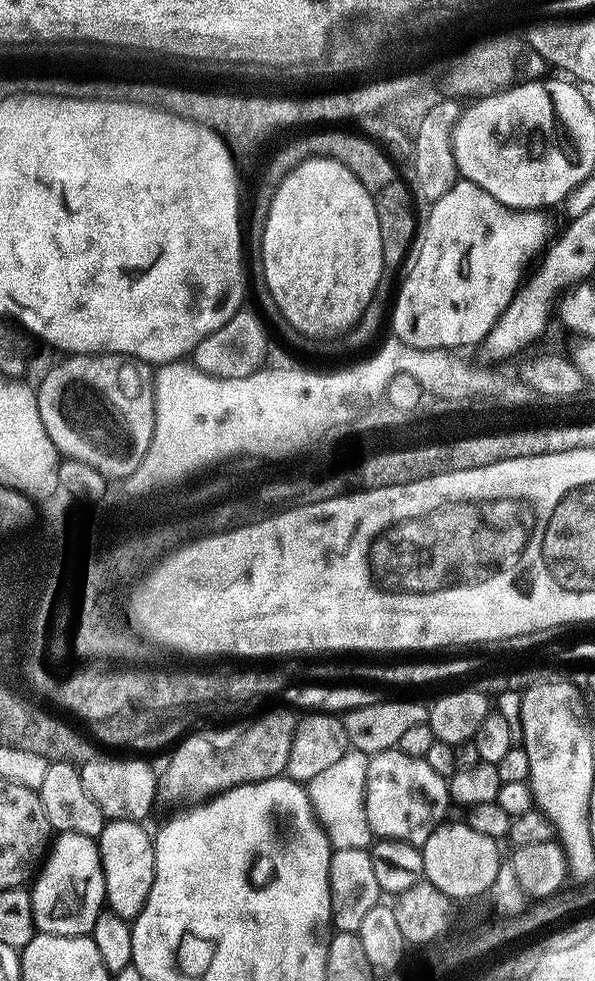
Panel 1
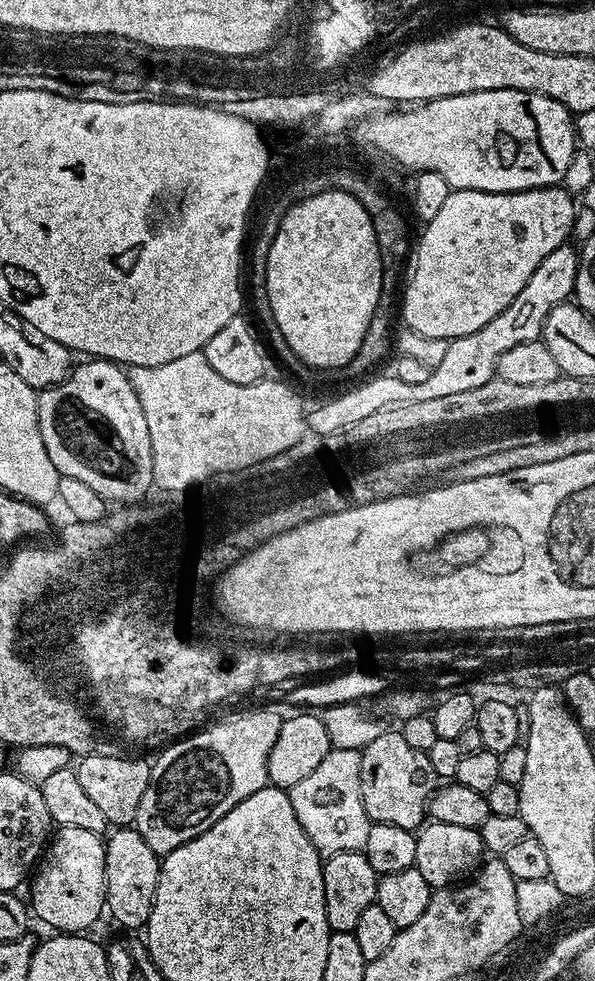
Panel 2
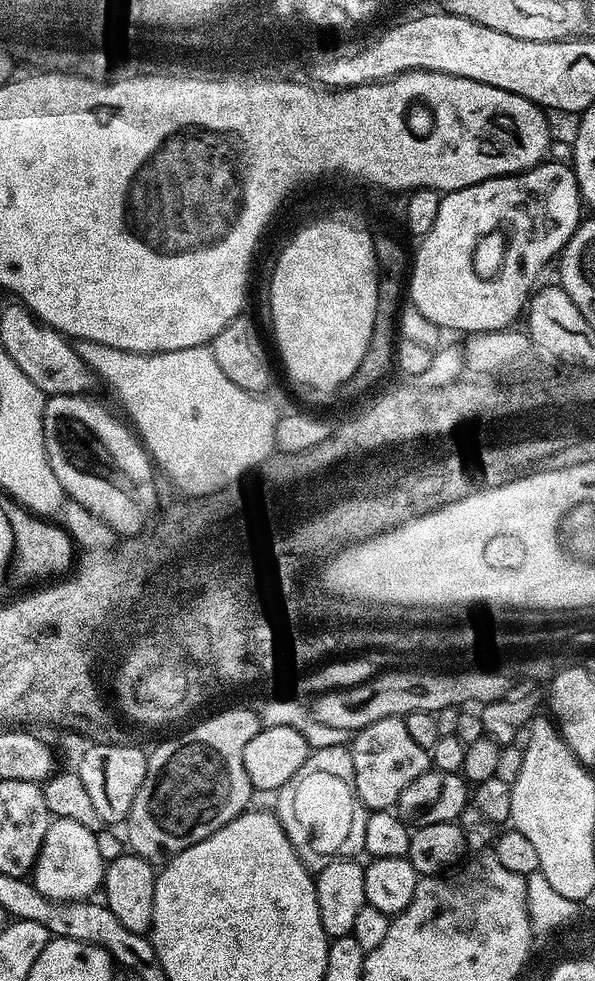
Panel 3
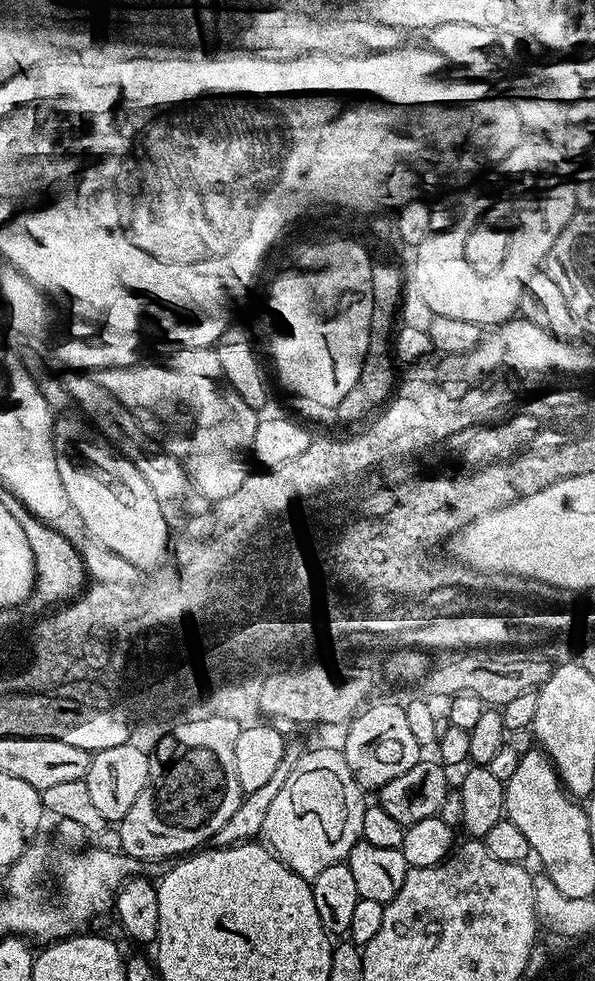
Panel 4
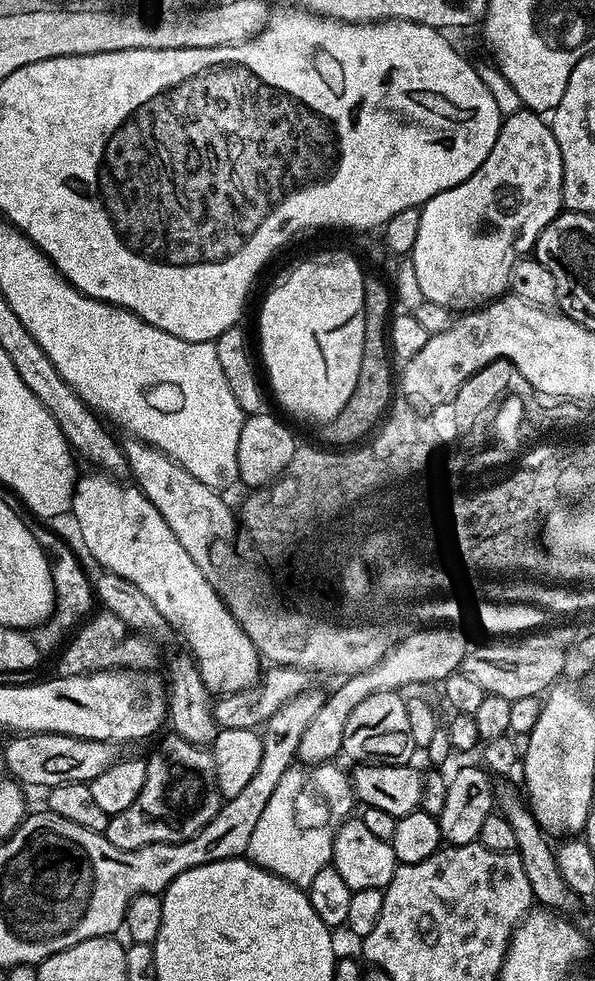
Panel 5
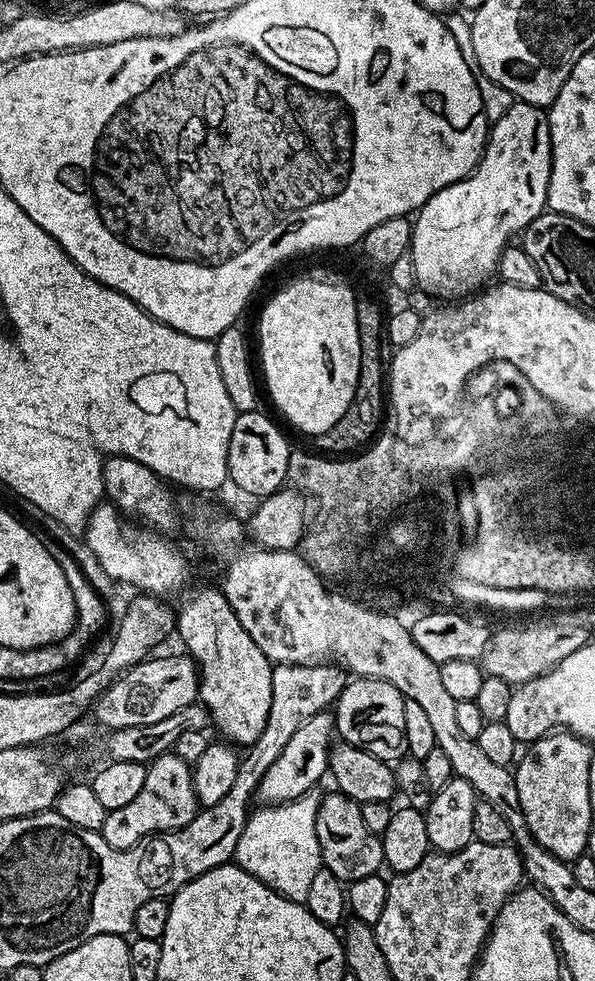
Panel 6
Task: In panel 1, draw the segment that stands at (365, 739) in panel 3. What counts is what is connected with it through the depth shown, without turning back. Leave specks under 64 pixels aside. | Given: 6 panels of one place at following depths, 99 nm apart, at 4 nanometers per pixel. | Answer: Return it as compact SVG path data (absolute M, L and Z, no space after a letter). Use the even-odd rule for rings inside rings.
M399 747L390 748L369 759L364 805L373 837L422 846L438 825L445 823L444 815L450 809L448 782L422 756L411 756Z

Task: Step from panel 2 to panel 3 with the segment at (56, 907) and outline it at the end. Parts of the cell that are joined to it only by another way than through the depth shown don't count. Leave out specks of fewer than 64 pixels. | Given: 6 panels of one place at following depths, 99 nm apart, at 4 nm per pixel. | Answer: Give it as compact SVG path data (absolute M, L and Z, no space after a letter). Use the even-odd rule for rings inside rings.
M70 818L51 819L32 871L32 883L38 892L50 900L60 901L93 897L103 885L106 867L98 839L97 833L87 830L80 822Z

